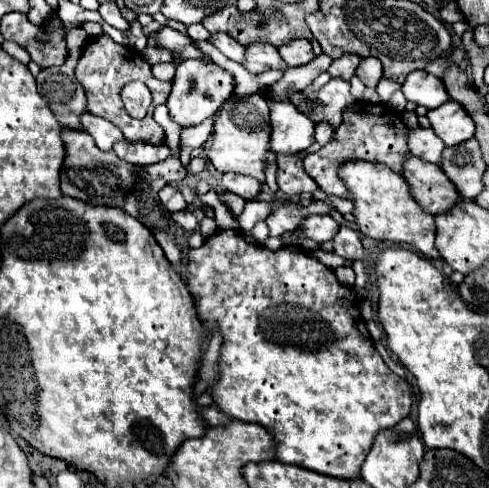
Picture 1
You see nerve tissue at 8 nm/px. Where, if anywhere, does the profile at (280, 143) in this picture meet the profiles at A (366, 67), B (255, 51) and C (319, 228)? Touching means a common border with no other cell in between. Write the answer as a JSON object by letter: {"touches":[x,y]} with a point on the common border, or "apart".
{"A":"apart","B":"apart","C":"apart"}

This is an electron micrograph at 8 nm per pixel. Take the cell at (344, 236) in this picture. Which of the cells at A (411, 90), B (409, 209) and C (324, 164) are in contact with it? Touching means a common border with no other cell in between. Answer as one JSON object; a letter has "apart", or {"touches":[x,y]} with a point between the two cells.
{"A":"apart","B":{"touches":[358,230]},"C":"apart"}

